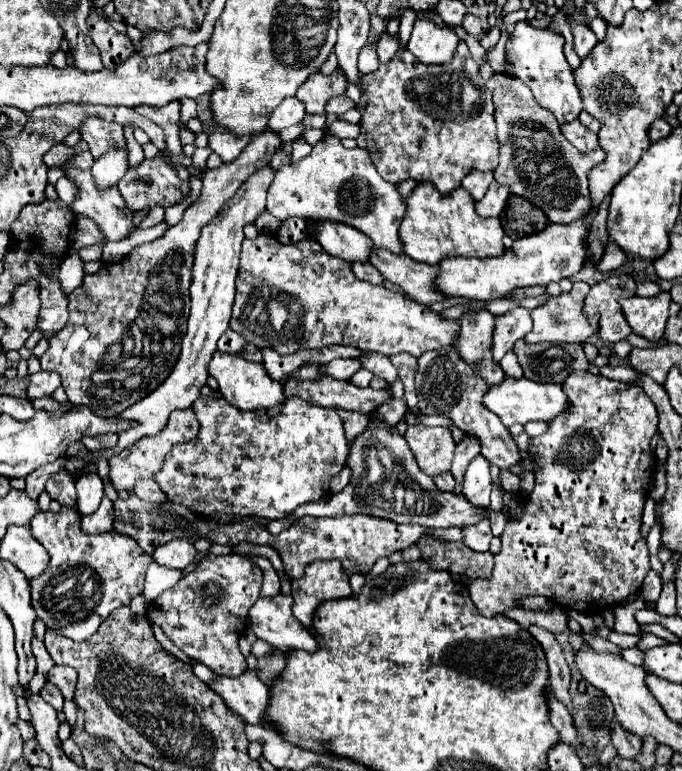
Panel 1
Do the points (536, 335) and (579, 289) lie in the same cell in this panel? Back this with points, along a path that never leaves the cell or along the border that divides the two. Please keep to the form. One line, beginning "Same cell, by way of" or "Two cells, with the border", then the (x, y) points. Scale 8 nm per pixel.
Same cell, by way of (572, 325)

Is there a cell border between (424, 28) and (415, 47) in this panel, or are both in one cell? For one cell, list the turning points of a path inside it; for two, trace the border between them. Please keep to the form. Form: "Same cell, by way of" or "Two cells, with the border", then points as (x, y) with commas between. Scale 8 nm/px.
Same cell, by way of (415, 38)

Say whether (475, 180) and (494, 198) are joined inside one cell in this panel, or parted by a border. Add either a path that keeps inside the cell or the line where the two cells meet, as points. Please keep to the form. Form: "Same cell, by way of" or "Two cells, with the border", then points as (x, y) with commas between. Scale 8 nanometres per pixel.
Two cells, with the border (476, 202), (480, 201), (485, 196), (485, 193), (488, 191), (488, 188), (491, 186), (491, 183), (494, 180)

